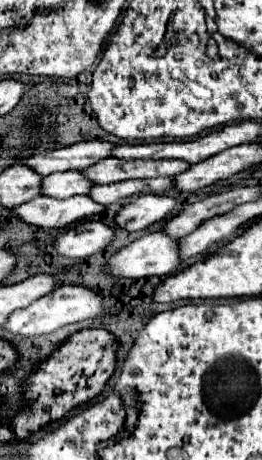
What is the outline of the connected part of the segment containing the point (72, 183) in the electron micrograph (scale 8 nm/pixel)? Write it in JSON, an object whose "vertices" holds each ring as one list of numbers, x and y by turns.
{"vertices":[[66,171,66,173,54,173,42,177,40,187,42,187,42,195,46,197,68,199,74,195,86,195,92,185,82,177,80,171]]}

